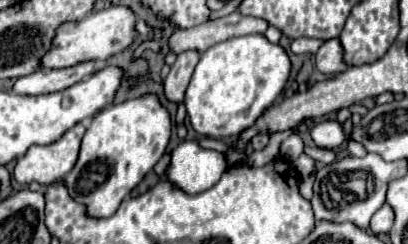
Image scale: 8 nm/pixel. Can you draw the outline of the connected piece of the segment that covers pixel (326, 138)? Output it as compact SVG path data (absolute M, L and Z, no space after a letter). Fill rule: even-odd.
M321 121L315 127L311 127L311 137L317 143L317 147L339 147L345 139L345 133L337 121Z

